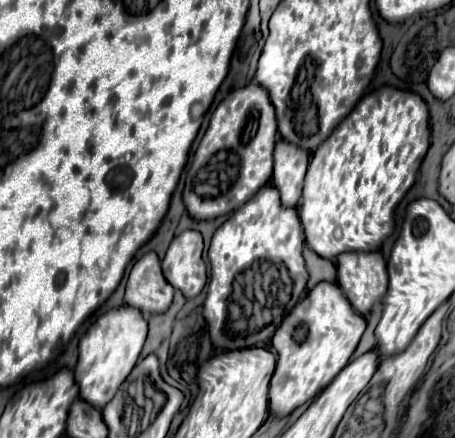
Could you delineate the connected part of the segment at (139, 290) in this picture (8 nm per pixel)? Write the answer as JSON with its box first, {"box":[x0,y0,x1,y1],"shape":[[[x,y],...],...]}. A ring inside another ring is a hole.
{"box":[125,252,173,314],"shape":[[[147,252],[129,272],[125,302],[143,314],[161,314],[173,302],[173,292],[173,286],[163,276],[157,254]]]}

